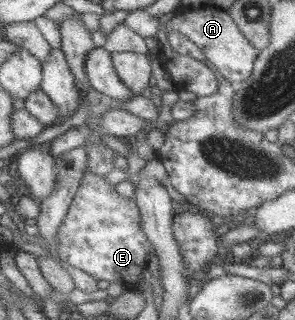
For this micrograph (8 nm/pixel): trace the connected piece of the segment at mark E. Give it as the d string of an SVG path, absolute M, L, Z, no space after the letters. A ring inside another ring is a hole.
M89 167L61 226L59 237L58 255L62 261L82 269L97 280L117 283L125 291L135 291L141 288L141 275L149 267L149 255L156 251L142 228L142 213L135 197L128 198L119 195L115 186L107 181L105 176L97 175L89 170Z

